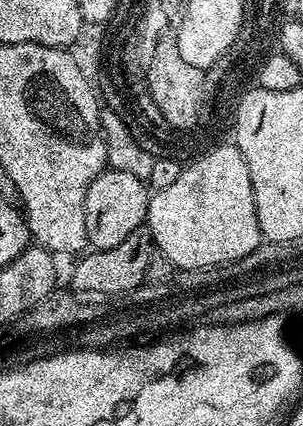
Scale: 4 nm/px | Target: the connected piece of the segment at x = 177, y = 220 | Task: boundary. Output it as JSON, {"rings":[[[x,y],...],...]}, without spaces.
{"rings":[[[220,149],[188,162],[173,186],[150,196],[147,227],[160,256],[177,269],[207,268],[250,254],[263,238],[247,163],[240,151]]]}

